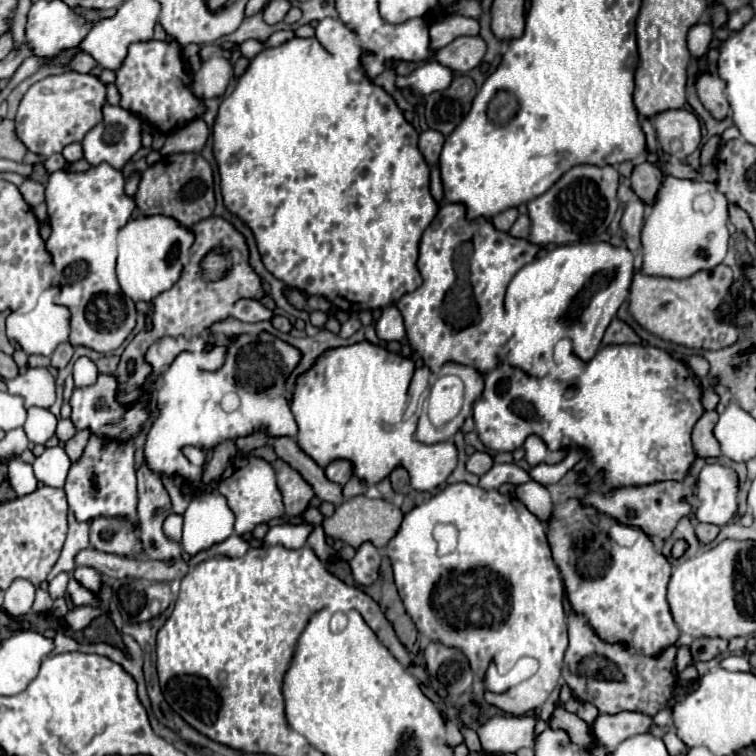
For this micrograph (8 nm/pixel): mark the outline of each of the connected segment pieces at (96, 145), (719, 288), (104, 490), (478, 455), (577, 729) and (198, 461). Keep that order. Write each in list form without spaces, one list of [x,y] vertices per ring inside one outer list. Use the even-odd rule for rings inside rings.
[[[105,104],[105,108],[103,108],[103,120],[83,138],[81,144],[83,144],[85,160],[91,166],[107,162],[113,168],[121,170],[129,162],[129,158],[141,148],[141,120],[133,112],[129,112],[129,110],[121,108],[121,106]]]
[[[717,264],[709,272],[697,272],[685,280],[669,280],[659,276],[641,276],[641,268],[635,270],[633,284],[629,288],[629,314],[647,332],[683,344],[687,348],[719,350],[733,344],[739,336],[739,328],[717,318],[717,306],[727,298],[727,288],[733,282],[733,270],[725,264]],[[687,312],[687,326],[683,326],[683,314]]]
[[[91,436],[83,456],[69,470],[65,494],[69,500],[69,508],[75,512],[77,520],[89,522],[97,516],[127,516],[135,520],[135,506],[137,506],[135,446],[129,442],[129,444],[111,444],[103,448],[103,440]]]
[[[475,452],[467,460],[467,470],[473,472],[473,474],[477,474],[477,476],[481,476],[483,472],[487,472],[491,466],[493,466],[493,458],[487,452]]]
[[[563,706],[555,708],[555,712],[551,714],[551,720],[549,720],[549,726],[565,730],[569,734],[569,738],[573,740],[573,744],[577,744],[583,750],[587,750],[593,744],[589,726],[577,714],[567,712]]]
[[[187,448],[187,458],[191,464],[195,464],[199,468],[205,468],[205,464],[207,464],[205,448]]]

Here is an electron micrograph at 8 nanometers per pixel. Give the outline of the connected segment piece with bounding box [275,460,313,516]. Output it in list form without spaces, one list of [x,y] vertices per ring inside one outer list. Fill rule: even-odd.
[[[281,460],[275,464],[275,470],[277,470],[279,490],[283,492],[287,516],[299,516],[313,498],[313,488],[299,476],[299,472],[289,468]]]

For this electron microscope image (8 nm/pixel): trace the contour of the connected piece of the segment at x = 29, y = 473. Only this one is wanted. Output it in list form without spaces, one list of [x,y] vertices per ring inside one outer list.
[[[13,458],[7,462],[9,466],[9,482],[17,496],[25,496],[37,488],[37,478],[33,474],[33,466],[23,462],[21,458]]]

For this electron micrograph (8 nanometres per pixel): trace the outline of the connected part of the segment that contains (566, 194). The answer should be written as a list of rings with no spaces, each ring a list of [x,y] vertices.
[[[575,166],[565,172],[545,194],[527,204],[531,218],[529,242],[537,246],[547,244],[579,244],[579,242],[597,242],[603,234],[619,206],[617,200],[619,174],[613,166]]]

